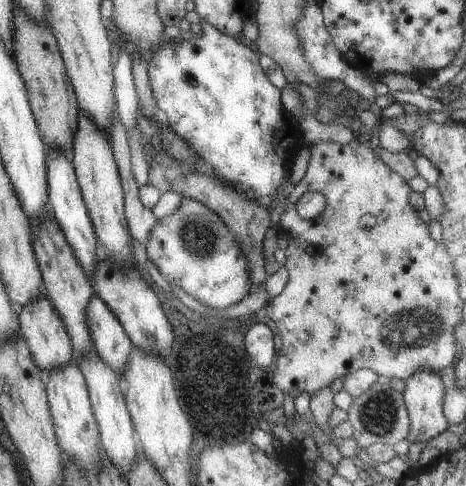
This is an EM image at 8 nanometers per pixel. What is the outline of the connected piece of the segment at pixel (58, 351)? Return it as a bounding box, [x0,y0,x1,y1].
[18,293,73,374]

